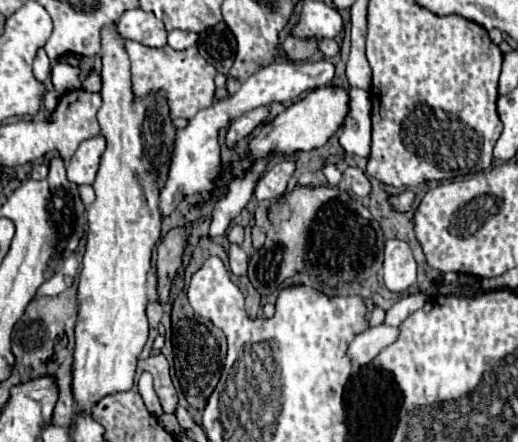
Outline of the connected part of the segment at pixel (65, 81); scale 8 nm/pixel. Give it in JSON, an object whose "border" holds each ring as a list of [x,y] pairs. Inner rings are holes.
{"border":[[[59,61],[51,69],[51,81],[53,81],[53,87],[55,87],[57,93],[67,93],[67,91],[73,91],[73,89],[81,87],[79,69],[65,63],[65,61]]]}

